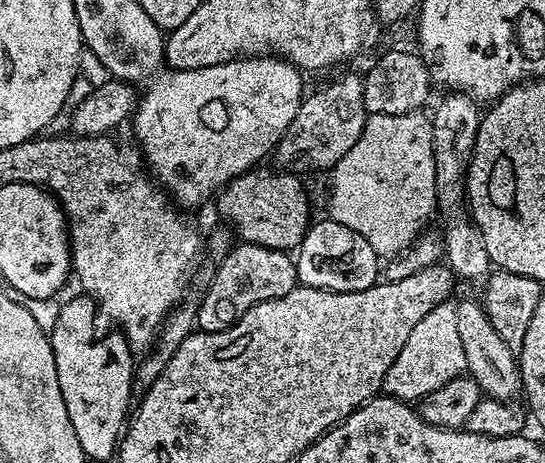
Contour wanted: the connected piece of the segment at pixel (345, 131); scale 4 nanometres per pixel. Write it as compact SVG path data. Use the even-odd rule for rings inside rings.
M348 73L322 86L317 93L311 93L301 100L298 115L294 115L286 135L274 150L274 158L280 164L277 166L331 171L342 155L346 155L346 151L358 143L364 124L370 120L370 114L364 106L364 82L359 76Z

